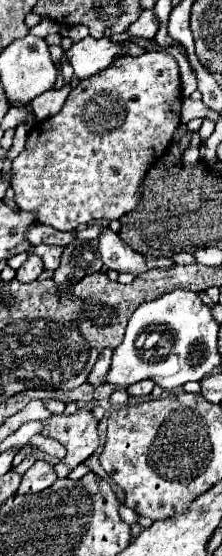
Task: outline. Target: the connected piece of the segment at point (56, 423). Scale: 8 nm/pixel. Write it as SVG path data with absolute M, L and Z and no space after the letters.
M78 409L72 415L52 415L42 423L40 435L58 439L66 447L66 457L54 466L58 478L68 477L68 471L88 459L98 447L98 419L90 409Z

